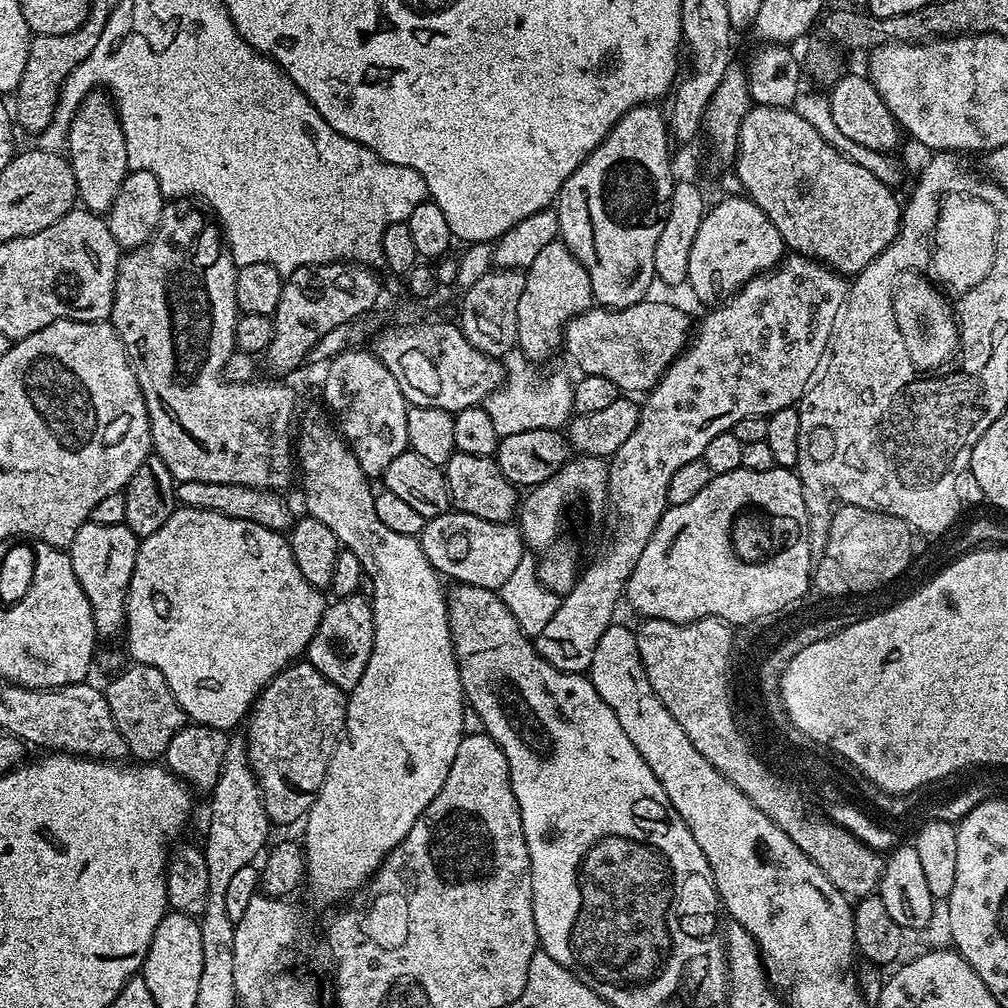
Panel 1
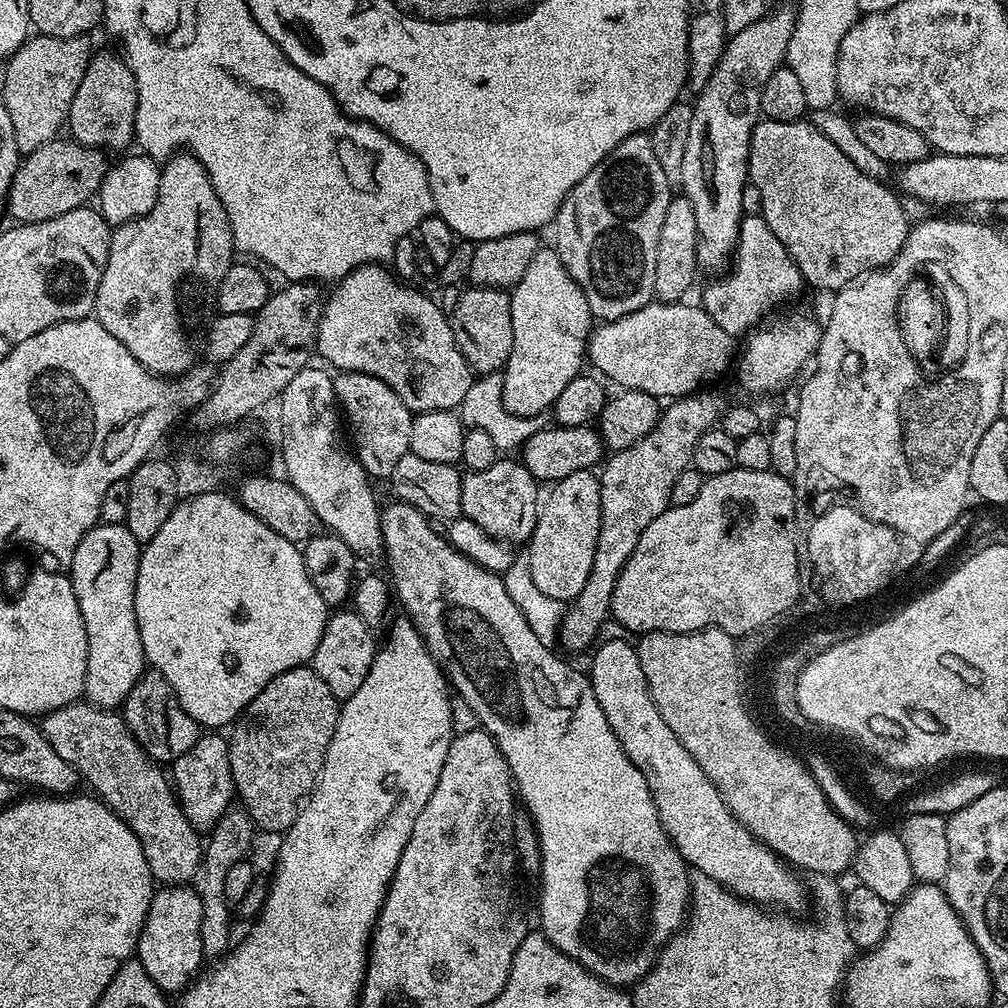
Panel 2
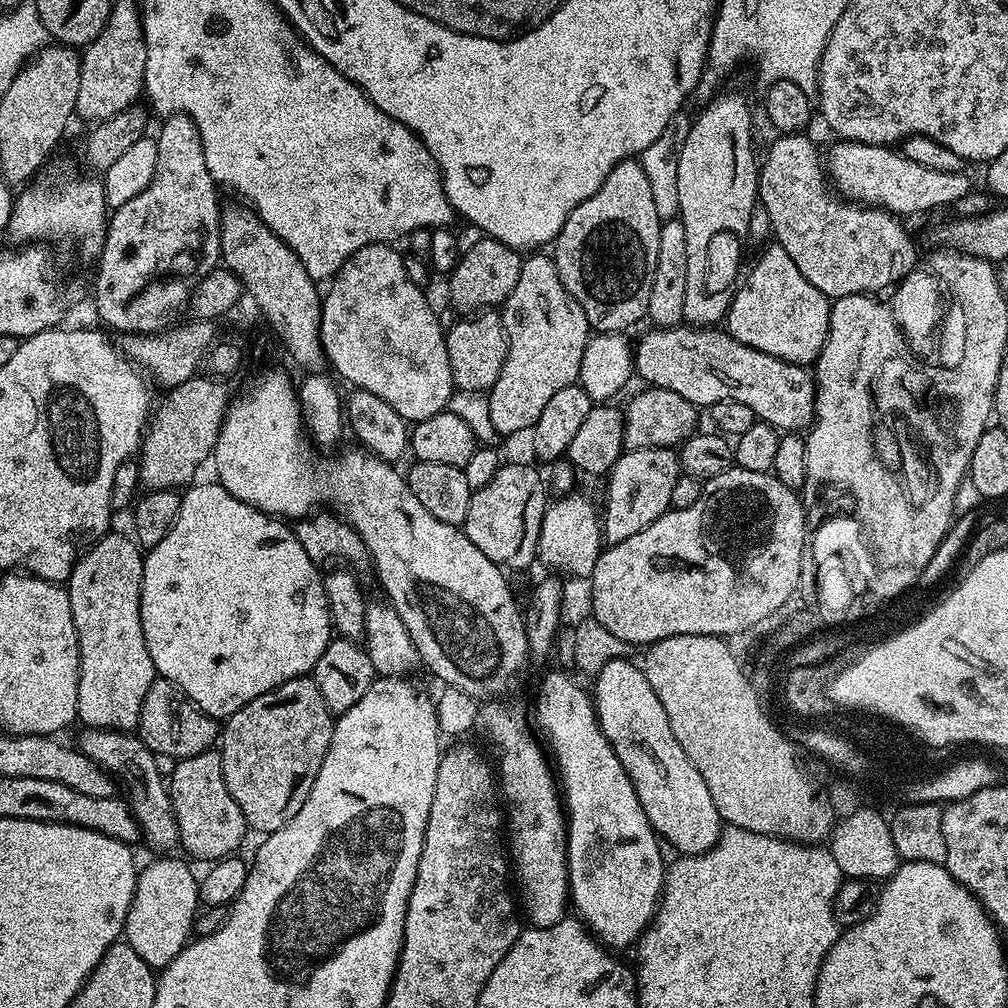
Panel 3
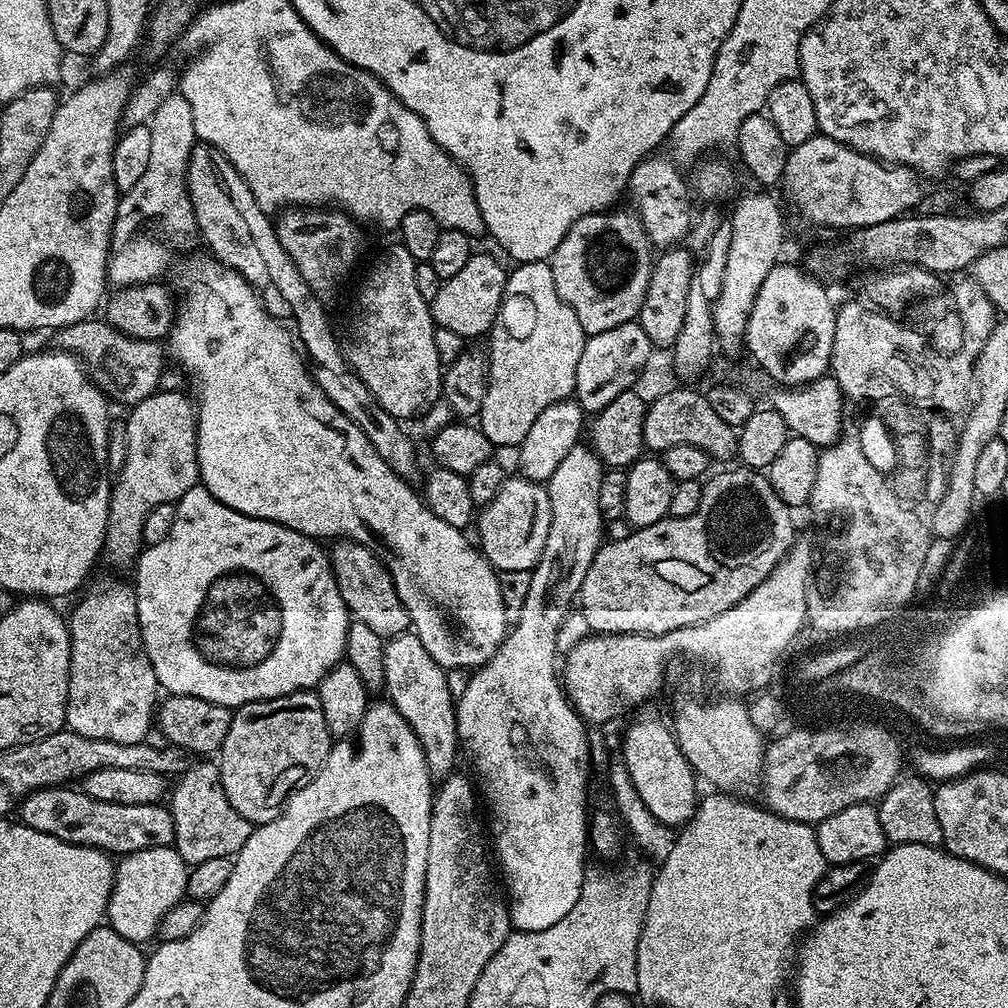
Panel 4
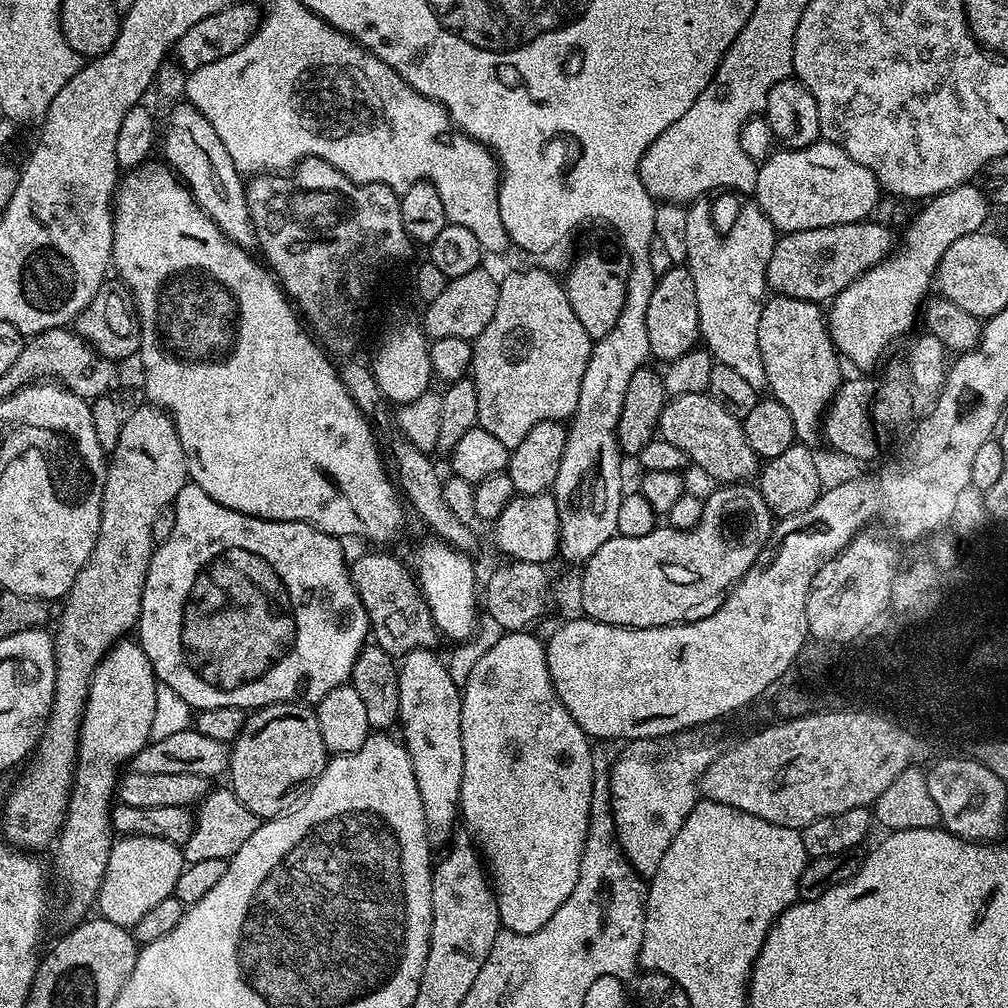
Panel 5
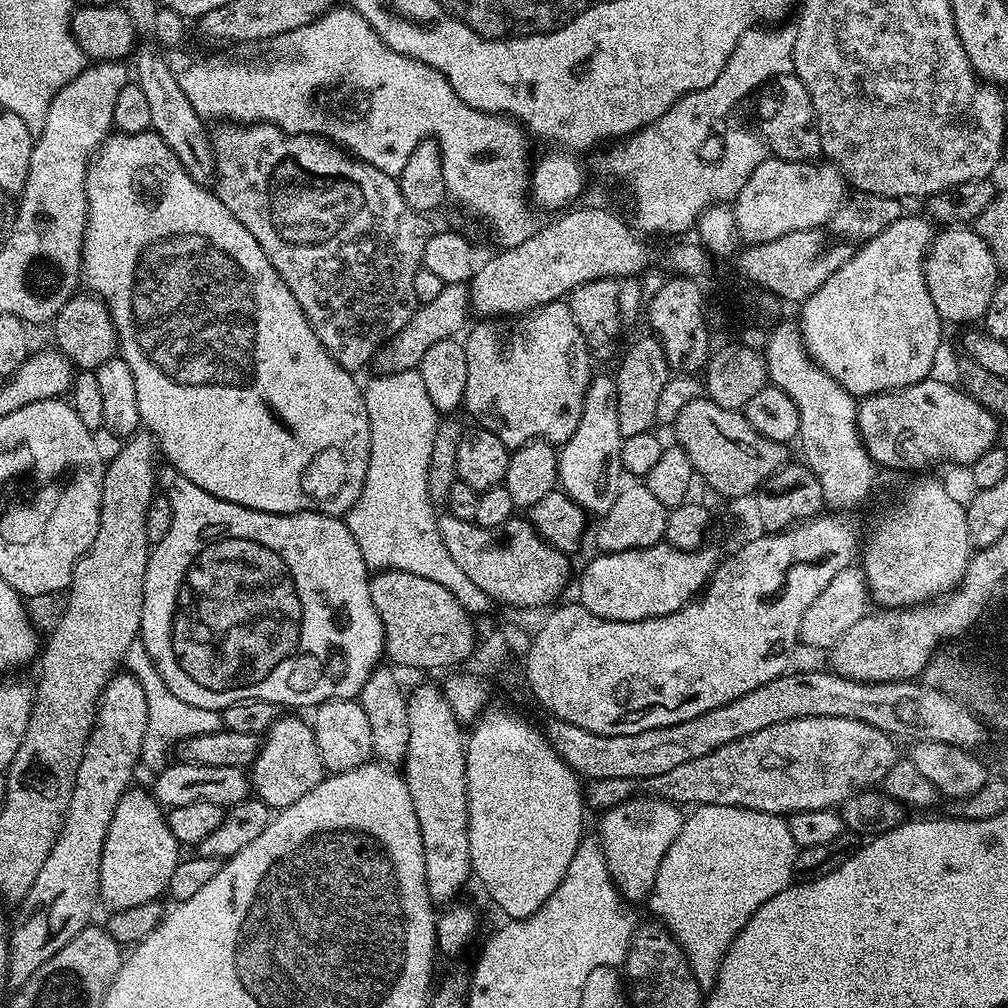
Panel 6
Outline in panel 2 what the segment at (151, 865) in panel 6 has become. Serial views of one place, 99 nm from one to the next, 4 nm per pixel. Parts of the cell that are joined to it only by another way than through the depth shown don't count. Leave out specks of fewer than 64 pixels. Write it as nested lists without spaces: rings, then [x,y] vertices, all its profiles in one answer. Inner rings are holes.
[[[164,886],[153,895],[134,956],[140,961],[142,970],[146,970],[146,974],[150,974],[152,981],[160,987],[161,992],[183,992],[201,971],[200,963],[205,963],[206,960],[200,937],[201,926],[202,902],[195,887]]]

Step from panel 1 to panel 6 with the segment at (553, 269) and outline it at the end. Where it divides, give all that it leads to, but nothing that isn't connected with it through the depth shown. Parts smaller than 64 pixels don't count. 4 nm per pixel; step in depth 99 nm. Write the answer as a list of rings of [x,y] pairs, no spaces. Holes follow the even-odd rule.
[[[555,300],[522,316],[484,318],[476,323],[480,324],[473,323],[462,340],[467,369],[463,407],[468,407],[469,414],[476,419],[473,421],[479,427],[490,430],[490,434],[498,434],[509,450],[521,448],[531,440],[549,440],[552,444],[563,446],[570,434],[578,430],[578,418],[582,418],[588,383],[594,375],[593,357],[567,303]]]

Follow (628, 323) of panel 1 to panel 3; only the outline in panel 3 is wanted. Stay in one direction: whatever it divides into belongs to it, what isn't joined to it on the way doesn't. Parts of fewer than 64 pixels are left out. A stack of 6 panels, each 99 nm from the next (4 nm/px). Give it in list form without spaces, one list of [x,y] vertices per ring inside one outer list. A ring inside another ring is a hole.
[[[716,326],[653,327],[651,331],[634,344],[634,372],[645,380],[645,385],[674,390],[674,394],[682,394],[686,402],[697,406],[710,406],[714,402],[727,400],[742,402],[754,410],[757,421],[770,424],[784,434],[799,433],[813,423],[816,415],[816,382],[813,373],[805,365],[791,364],[762,350],[754,350],[735,340],[727,330]]]

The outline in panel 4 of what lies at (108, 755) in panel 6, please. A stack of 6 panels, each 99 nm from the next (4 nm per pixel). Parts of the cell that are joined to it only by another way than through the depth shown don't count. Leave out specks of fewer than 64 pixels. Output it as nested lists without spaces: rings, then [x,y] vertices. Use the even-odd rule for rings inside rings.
[[[94,580],[87,585],[83,593],[85,596],[77,602],[72,617],[69,615],[66,620],[68,634],[72,637],[72,661],[64,723],[67,731],[77,732],[86,738],[106,738],[110,742],[143,744],[154,728],[154,717],[158,712],[158,685],[154,666],[150,666],[150,658],[142,642],[136,593],[131,583],[123,584],[120,580]]]

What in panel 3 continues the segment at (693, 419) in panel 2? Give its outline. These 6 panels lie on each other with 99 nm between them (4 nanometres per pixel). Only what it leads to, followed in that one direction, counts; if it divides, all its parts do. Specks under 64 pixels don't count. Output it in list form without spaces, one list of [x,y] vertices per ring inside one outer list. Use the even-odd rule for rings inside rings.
[[[630,448],[620,453],[618,462],[609,470],[606,477],[608,493],[604,496],[604,510],[602,506],[602,536],[608,544],[626,542],[638,530],[646,530],[650,522],[654,522],[662,513],[672,508],[670,493],[674,491],[674,482],[682,475],[680,471],[680,457],[670,448]]]

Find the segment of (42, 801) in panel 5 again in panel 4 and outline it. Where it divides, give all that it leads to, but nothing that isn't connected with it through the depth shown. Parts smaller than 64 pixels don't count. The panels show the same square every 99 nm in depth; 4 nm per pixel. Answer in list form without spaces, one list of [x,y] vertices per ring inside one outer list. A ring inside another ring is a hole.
[[[157,390],[142,402],[131,405],[132,412],[126,419],[126,462],[122,462],[122,470],[115,473],[115,483],[112,484],[112,493],[108,499],[108,521],[102,549],[103,563],[112,568],[131,569],[135,565],[136,557],[145,547],[142,538],[142,525],[146,522],[146,514],[154,510],[154,506],[175,504],[182,498],[186,490],[197,487],[200,478],[198,454],[196,453],[196,421],[198,408],[193,397],[184,392],[164,392]]]

